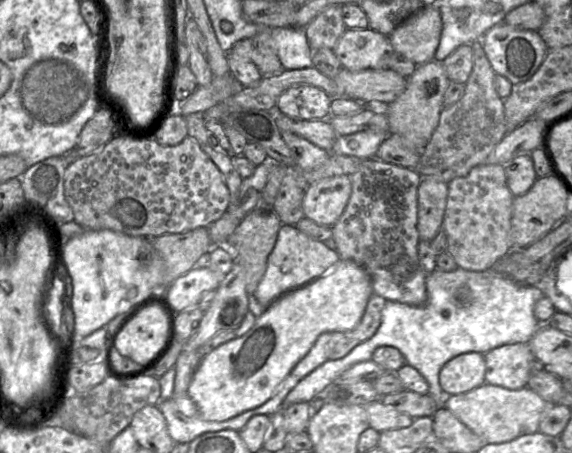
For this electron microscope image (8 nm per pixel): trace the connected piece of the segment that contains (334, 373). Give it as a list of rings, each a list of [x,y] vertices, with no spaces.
[[[461,267],[456,268],[453,271],[444,271],[441,269],[435,269],[431,273],[427,274],[426,276],[426,291],[427,291],[427,301],[423,306],[411,306],[399,302],[393,302],[393,301],[386,301],[385,307],[382,311],[382,317],[381,317],[381,324],[377,330],[377,332],[367,341],[357,345],[355,348],[353,348],[345,357],[337,360],[327,360],[325,363],[320,365],[318,368],[316,368],[314,371],[312,371],[310,374],[308,374],[306,377],[304,377],[302,380],[299,381],[299,383],[289,392],[289,394],[286,396],[282,408],[286,408],[290,406],[291,404],[300,403],[300,402],[306,402],[310,403],[313,401],[319,394],[324,390],[324,388],[338,379],[343,372],[348,370],[353,365],[364,362],[372,359],[373,353],[375,350],[381,346],[391,346],[397,348],[402,355],[405,358],[406,364],[411,365],[415,369],[417,369],[421,375],[425,378],[429,385],[429,395],[435,400],[438,408],[445,406],[445,399],[446,396],[452,396],[446,394],[443,389],[440,386],[439,382],[439,373],[443,365],[452,359],[453,357],[467,352],[478,352],[485,354],[489,352],[490,350],[505,345],[505,344],[514,344],[514,343],[529,343],[531,338],[534,336],[534,334],[538,331],[541,324],[538,321],[538,319],[534,315],[534,305],[535,303],[544,295],[543,291],[538,286],[527,286],[527,285],[520,285],[515,282],[513,282],[511,279],[506,277],[505,275],[497,272],[494,268],[490,268],[484,271],[473,271],[473,270],[467,270]]]

